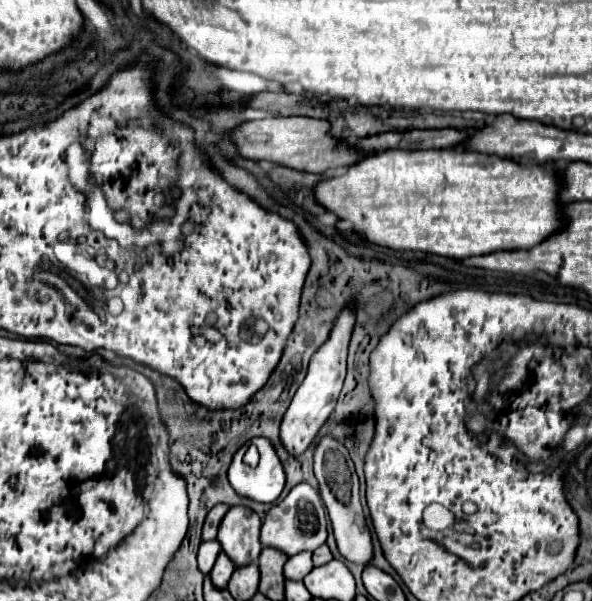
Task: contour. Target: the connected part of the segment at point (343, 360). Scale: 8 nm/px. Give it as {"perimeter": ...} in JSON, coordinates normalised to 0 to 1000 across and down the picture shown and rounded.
{"perimeter":[[[590,502],[576,519],[573,529],[566,529],[566,539],[559,546],[559,559],[552,562],[552,569],[525,592],[522,602],[522,619],[512,632],[512,639],[505,642],[488,682],[481,686],[481,696],[475,702],[475,732],[481,739],[481,745],[492,755],[508,755],[512,749],[519,749],[519,742],[532,732],[539,712],[549,705],[549,699],[556,696],[556,689],[566,679],[566,669],[573,662],[579,632],[583,632],[583,606],[586,606],[586,579],[590,579],[590,566],[593,566],[593,552],[596,552],[596,539],[600,539],[600,509],[596,502]]]}

